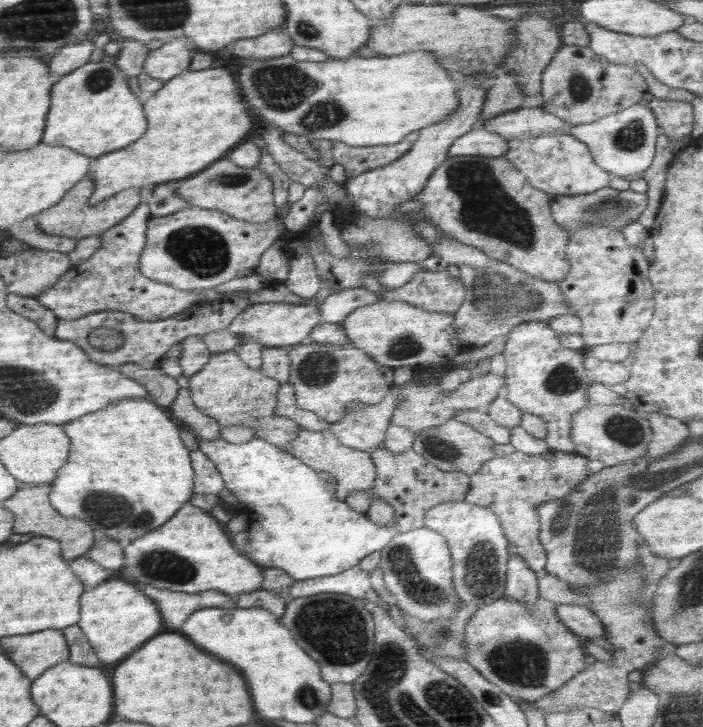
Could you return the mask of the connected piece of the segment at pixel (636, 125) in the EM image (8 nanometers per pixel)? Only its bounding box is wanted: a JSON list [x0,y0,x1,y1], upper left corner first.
[568,105,657,177]

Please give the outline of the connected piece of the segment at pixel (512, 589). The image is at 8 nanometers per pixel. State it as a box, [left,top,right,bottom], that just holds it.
[504,555,539,608]

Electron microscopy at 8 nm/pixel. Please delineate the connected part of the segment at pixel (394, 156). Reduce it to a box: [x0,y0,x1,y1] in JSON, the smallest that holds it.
[331,131,418,179]

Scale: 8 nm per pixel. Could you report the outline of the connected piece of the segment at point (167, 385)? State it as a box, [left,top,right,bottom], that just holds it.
[118,363,181,407]

